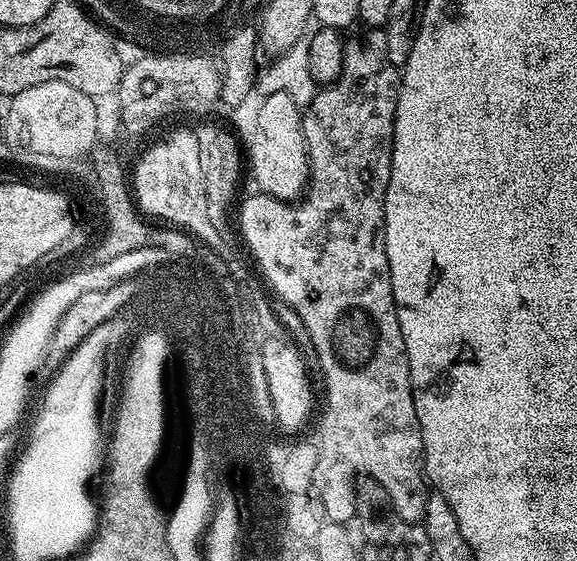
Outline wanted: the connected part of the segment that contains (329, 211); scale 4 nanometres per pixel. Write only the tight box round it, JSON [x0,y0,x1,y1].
[238,27,430,523]

